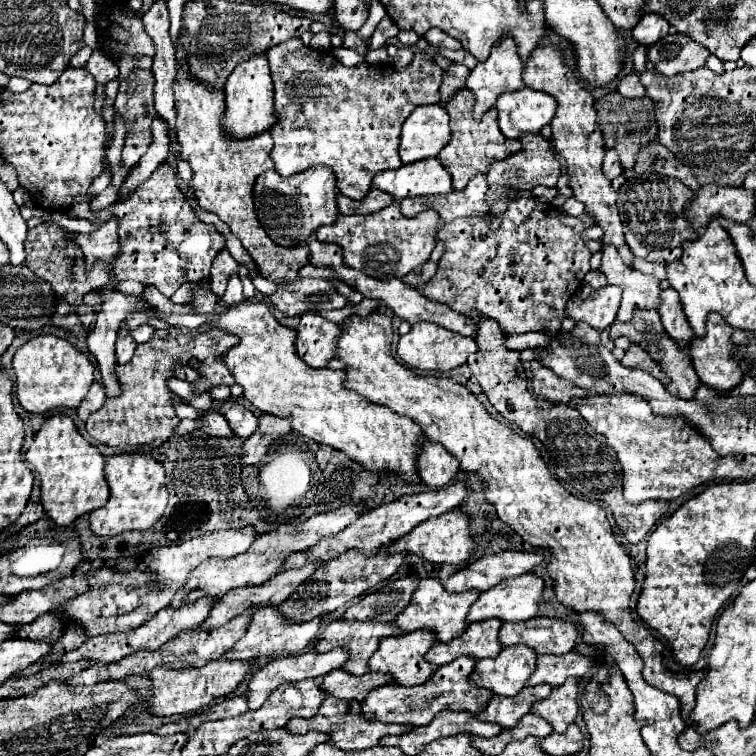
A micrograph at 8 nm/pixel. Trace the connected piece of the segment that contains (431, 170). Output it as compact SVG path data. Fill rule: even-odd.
M437 158L413 162L401 166L399 170L379 172L373 184L397 200L407 196L447 194L453 190L451 174L441 166Z

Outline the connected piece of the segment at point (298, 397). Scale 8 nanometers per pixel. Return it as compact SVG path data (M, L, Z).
M245 300L235 304L223 314L215 316L211 322L199 326L199 332L215 326L241 338L241 342L233 346L223 360L237 384L243 386L243 396L257 410L277 418L291 416L291 428L295 432L315 440L317 444L327 444L341 450L351 460L361 462L361 466L369 472L391 472L403 478L407 484L421 484L415 468L415 460L425 438L421 428L413 420L397 416L387 406L373 404L365 396L345 390L343 370L309 368L297 356L293 344L297 332L281 326L263 302L253 304L251 300Z

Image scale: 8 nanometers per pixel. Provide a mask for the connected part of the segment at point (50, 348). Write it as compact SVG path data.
M41 334L23 344L13 356L19 406L29 414L45 414L57 408L79 408L93 384L93 364L71 342L53 334Z

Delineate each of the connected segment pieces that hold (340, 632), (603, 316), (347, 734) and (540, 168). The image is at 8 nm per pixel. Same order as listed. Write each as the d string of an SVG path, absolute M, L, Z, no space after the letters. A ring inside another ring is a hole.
M333 620L325 626L325 630L317 636L313 652L329 652L333 648L345 648L351 656L347 664L343 664L343 670L361 676L369 672L369 658L377 650L379 638L385 636L397 636L403 634L397 628L393 628L393 622L345 622L345 620Z
M605 286L595 290L587 300L573 296L569 302L569 316L575 322L587 322L595 330L605 330L613 324L621 302L621 288Z
M327 696L317 712L317 716L313 716L311 720L305 720L305 718L293 718L289 720L289 724L285 726L287 732L293 732L293 734L305 734L309 730L319 730L319 732L329 732L329 738L331 742L349 752L349 750L367 750L367 748L373 748L377 746L377 742L387 736L387 734L405 734L409 732L411 728L409 726L401 726L401 724L383 724L383 722L369 722L369 720L363 720L361 718L361 702L357 700L351 700L351 702L343 702L343 700L337 700L333 696Z
M525 134L521 138L523 150L501 160L501 162L493 162L487 174L487 182L489 184L499 184L505 190L531 190L535 186L549 186L555 188L557 186L557 178L561 176L561 164L553 154L553 144L543 138L541 134Z

